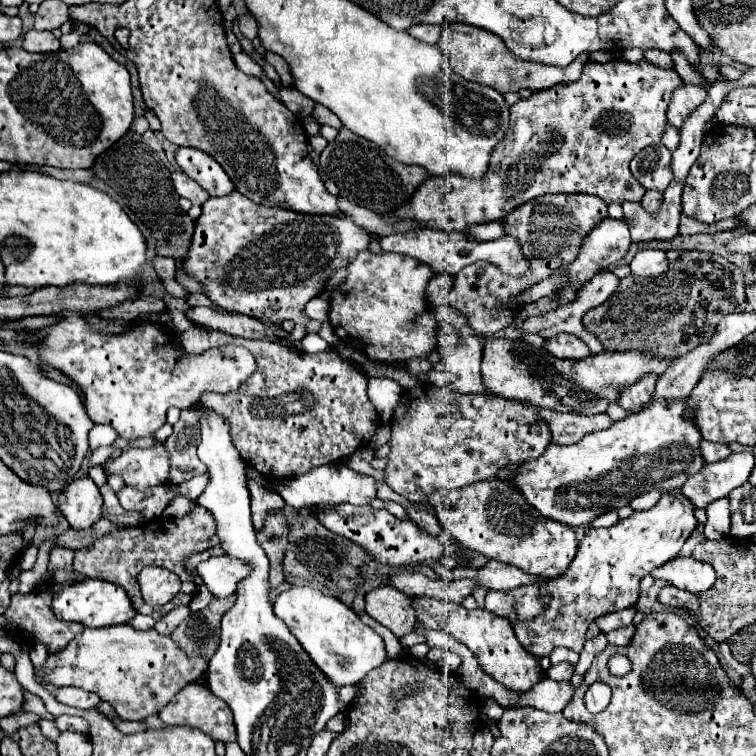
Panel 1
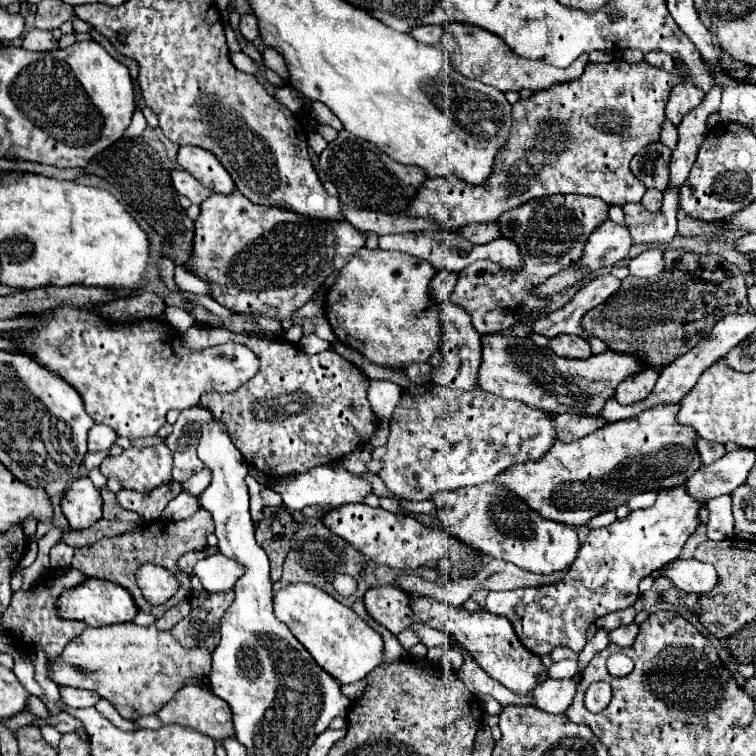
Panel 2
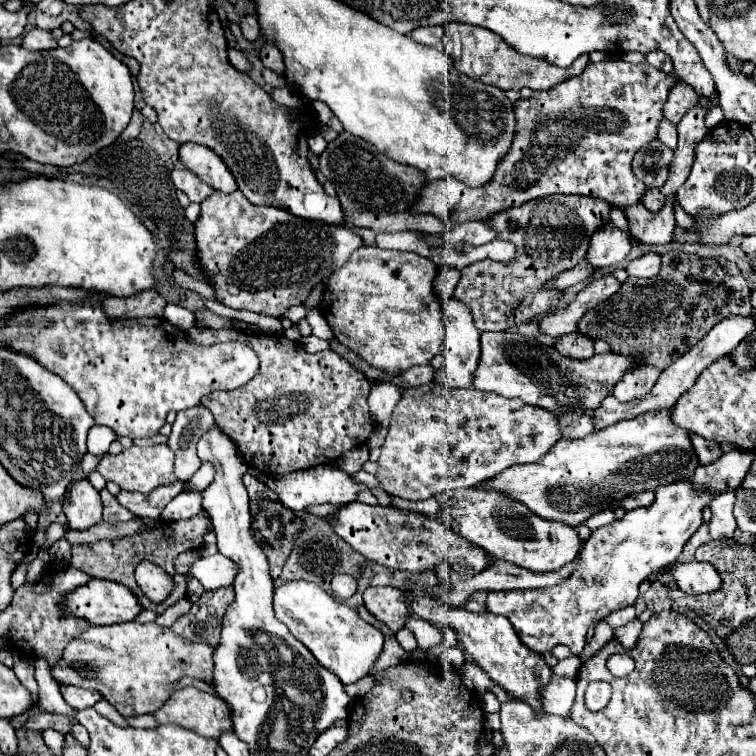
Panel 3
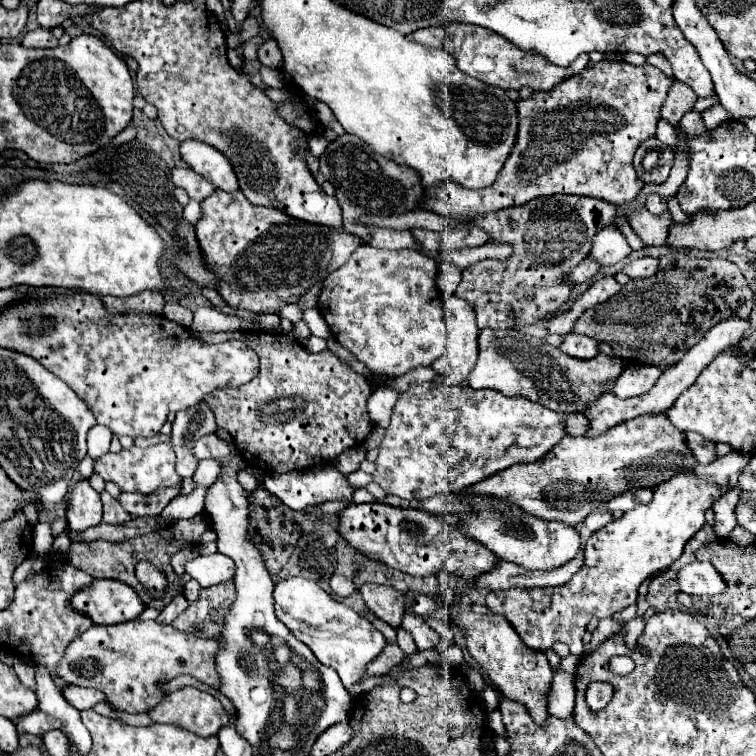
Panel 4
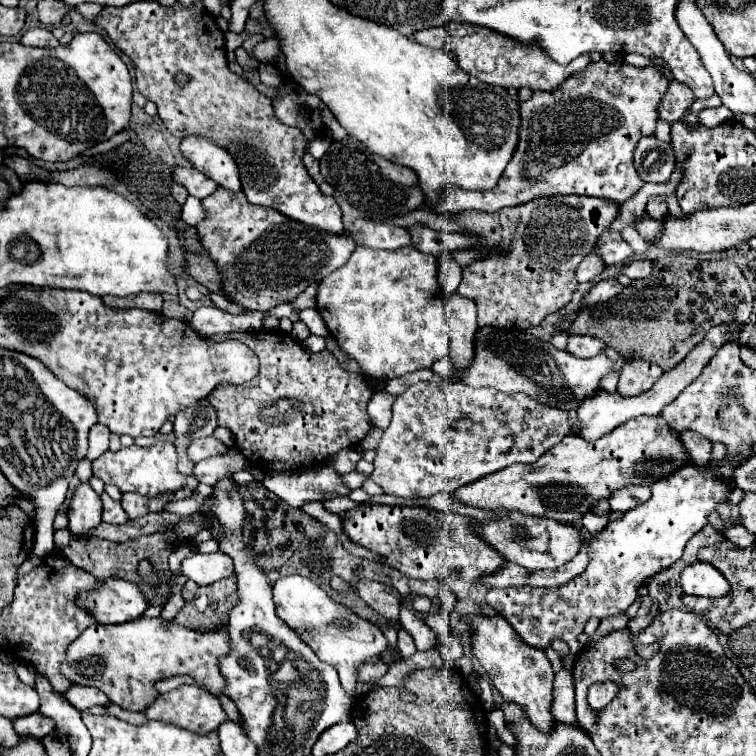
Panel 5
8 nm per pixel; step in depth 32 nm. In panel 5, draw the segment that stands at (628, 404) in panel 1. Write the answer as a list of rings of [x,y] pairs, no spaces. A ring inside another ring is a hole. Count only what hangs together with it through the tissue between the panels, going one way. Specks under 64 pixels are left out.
[[[628,360],[620,374],[616,392],[620,396],[638,396],[642,392],[648,392],[662,376],[662,372],[664,370],[658,364],[652,364],[648,360]]]

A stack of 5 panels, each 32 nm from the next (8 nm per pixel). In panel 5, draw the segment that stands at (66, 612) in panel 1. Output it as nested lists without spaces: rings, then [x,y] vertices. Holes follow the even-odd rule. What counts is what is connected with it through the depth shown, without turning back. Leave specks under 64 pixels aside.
[[[120,578],[100,580],[96,590],[84,592],[76,598],[76,604],[90,612],[98,624],[122,624],[142,616],[148,608],[142,592],[136,584]]]

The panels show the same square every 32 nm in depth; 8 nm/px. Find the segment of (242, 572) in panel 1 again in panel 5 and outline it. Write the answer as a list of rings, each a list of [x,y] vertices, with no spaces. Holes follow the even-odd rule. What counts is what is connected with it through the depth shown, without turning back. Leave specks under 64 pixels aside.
[[[196,552],[194,556],[182,562],[182,574],[198,582],[200,586],[208,586],[232,576],[234,564],[232,564],[232,558],[222,552],[214,552],[214,554]]]

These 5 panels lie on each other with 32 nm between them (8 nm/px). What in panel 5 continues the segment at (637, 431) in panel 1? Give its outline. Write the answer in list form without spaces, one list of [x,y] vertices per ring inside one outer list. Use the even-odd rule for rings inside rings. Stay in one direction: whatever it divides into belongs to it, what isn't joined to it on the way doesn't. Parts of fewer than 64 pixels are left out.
[[[638,416],[620,424],[618,428],[608,432],[608,436],[602,436],[594,442],[588,442],[582,436],[568,434],[560,444],[556,444],[556,448],[548,450],[534,464],[512,464],[500,472],[494,472],[492,476],[484,476],[472,484],[466,484],[464,488],[456,490],[456,496],[462,504],[486,510],[520,510],[522,514],[574,524],[592,510],[592,504],[596,504],[596,500],[608,498],[614,490],[620,490],[624,486],[650,486],[654,484],[654,480],[662,480],[690,462],[692,458],[688,456],[688,452],[684,452],[684,444],[680,444],[680,434],[676,430],[668,428],[668,424],[660,420],[660,416]]]

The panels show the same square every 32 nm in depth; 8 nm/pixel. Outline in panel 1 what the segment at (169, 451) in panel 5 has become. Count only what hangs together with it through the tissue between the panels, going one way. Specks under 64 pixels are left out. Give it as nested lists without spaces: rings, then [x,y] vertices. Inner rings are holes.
[[[150,446],[150,448],[130,448],[122,452],[114,462],[104,464],[106,474],[124,476],[126,486],[134,486],[138,490],[152,488],[156,484],[164,484],[168,478],[170,462],[166,448]]]

